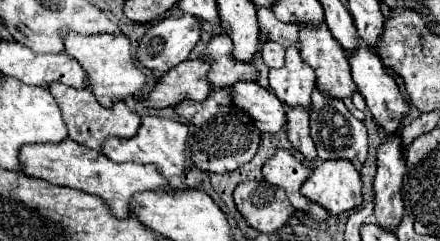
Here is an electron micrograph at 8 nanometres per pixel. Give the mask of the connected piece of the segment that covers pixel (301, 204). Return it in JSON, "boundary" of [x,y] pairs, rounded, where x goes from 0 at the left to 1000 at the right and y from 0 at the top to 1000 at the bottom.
{"boundary":[[[643,618],[630,627],[625,651],[616,651],[616,660],[602,676],[602,693],[598,693],[598,734],[602,734],[611,759],[620,759],[620,768],[648,784],[648,801],[652,801],[661,851],[666,851],[675,876],[689,876],[689,884],[698,884],[711,917],[730,925],[730,917],[743,917],[743,909],[748,909],[748,884],[743,884],[730,851],[720,851],[720,842],[693,826],[693,817],[680,801],[689,751],[702,734],[702,718],[707,718],[707,701],[702,701],[684,660],[675,660],[666,627],[643,627]]]}

